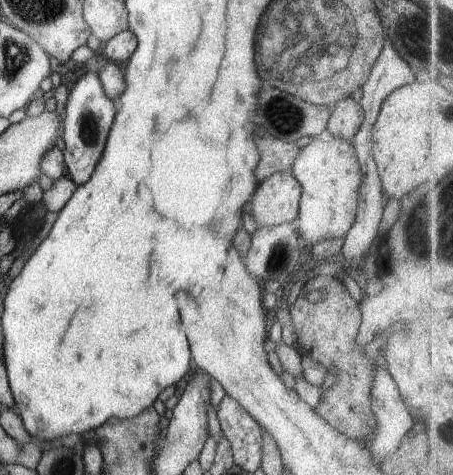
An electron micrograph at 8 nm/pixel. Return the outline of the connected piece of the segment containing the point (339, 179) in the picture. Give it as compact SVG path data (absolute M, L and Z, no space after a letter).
M324 133L299 149L290 173L301 187L299 208L294 223L302 243L316 244L325 239L345 237L355 218L359 187L363 175L350 141Z

